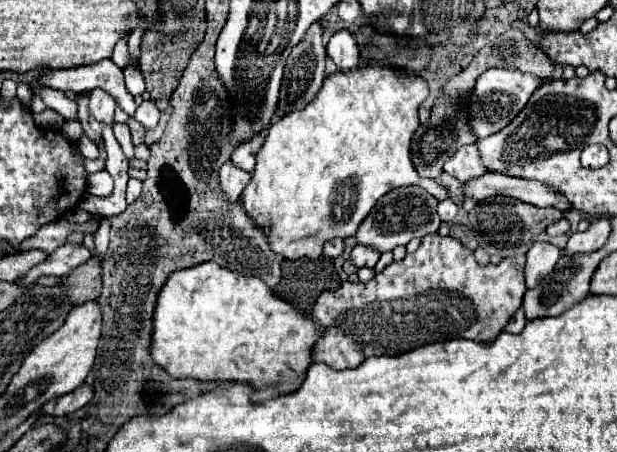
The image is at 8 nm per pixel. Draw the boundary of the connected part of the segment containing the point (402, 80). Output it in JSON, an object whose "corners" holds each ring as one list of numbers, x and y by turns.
{"corners":[[365,65,365,67,357,67,353,71,339,71,339,73,333,73,329,75,325,81,323,81,323,87,319,89,319,93,303,107,303,109,297,109,297,111,291,111,291,113,285,113,279,117,279,121,275,121,265,137,265,143,263,147,259,149,257,153,257,165,255,165,255,171,253,171,253,177,249,181,249,185,243,189,241,193,241,205,243,205,243,211,251,217,251,221,257,225,257,229,263,231,267,243,271,245,271,249,287,259,301,259,301,257,307,257,307,259,317,259,321,257,321,251,323,251,323,245,333,239,333,237,341,237,341,239,349,239,357,233,359,225,363,223,363,219,369,215,369,211,373,209,373,205,385,195,389,193,391,189,395,187,403,187,403,185,419,185,423,189,427,189,433,197,437,197,439,201,441,199,447,199,449,197,449,189,443,187,441,183,437,183,435,179,421,179,411,163,411,153,409,153,409,143,411,143,411,137,415,133,415,129,419,127,419,117,417,117,417,109,419,105,427,99,429,95,429,87,423,79,419,77,409,77,405,73,399,73,397,69,389,69,389,67,377,67,377,65]]}

